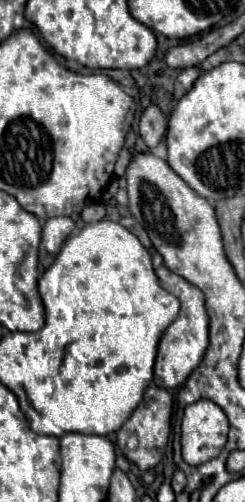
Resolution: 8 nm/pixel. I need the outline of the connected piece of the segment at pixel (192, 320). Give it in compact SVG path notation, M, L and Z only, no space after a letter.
M165 265L157 269L157 277L161 285L173 293L181 301L181 311L179 317L167 327L165 335L161 337L159 349L157 349L157 359L155 359L155 385L163 389L175 389L187 381L191 371L201 363L207 345L209 345L209 315L205 309L205 295L201 289L179 277L177 273L169 271Z

